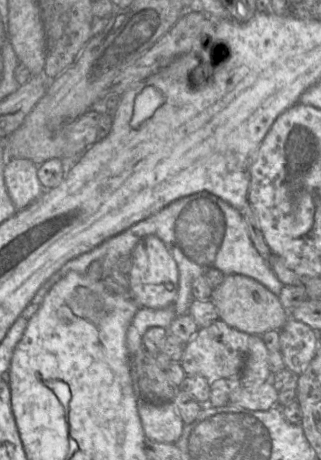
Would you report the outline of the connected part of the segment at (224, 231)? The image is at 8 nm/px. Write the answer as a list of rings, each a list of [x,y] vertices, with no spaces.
[[[201,191],[169,203],[151,216],[108,238],[92,250],[66,262],[38,289],[22,311],[21,316],[29,320],[38,311],[50,288],[68,272],[86,274],[87,268],[92,262],[105,256],[119,258],[122,255],[129,255],[138,241],[147,235],[159,237],[177,264],[180,288],[174,302],[177,316],[186,314],[194,300],[193,279],[198,275],[204,275],[210,268],[219,269],[225,275],[240,274],[253,278],[278,296],[284,286],[268,265],[267,260],[254,247],[241,213],[222,198],[210,192]]]

